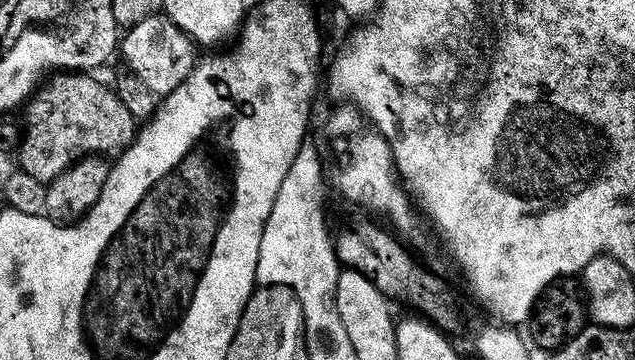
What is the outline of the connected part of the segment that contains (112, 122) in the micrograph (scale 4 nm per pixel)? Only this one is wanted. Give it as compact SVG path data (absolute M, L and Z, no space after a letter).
M55 72L26 103L27 135L18 139L18 169L44 184L91 155L118 155L135 141L137 121L116 91L87 72Z

